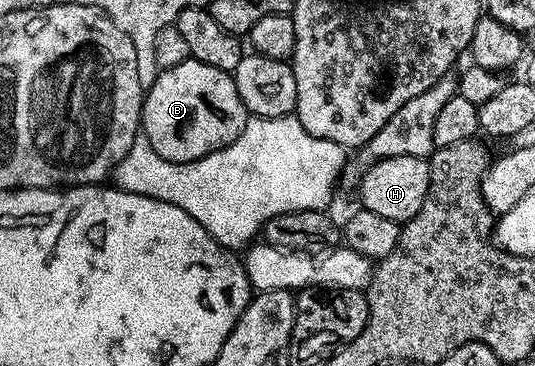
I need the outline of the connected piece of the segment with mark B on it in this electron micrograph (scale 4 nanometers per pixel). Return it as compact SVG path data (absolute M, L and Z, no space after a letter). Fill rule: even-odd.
M191 58L180 62L180 66L161 69L153 86L145 89L140 128L148 138L152 150L156 150L160 158L177 164L187 164L236 142L236 138L244 130L247 119L248 113L236 90L233 75Z

